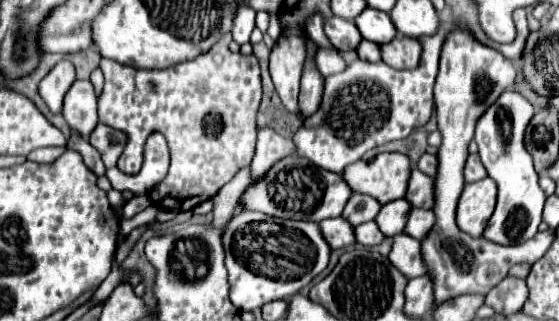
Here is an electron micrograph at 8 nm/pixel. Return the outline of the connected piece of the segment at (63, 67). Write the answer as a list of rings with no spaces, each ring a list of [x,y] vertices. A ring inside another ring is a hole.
[[[58,62],[46,74],[46,78],[38,84],[38,92],[52,114],[62,112],[62,100],[64,100],[66,92],[70,90],[70,86],[74,84],[74,80],[76,80],[74,66],[70,62]]]

